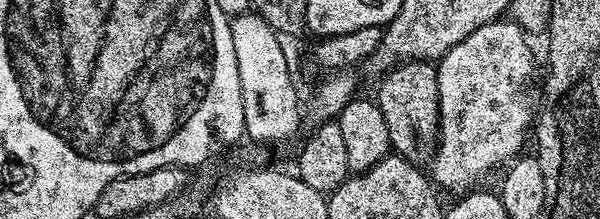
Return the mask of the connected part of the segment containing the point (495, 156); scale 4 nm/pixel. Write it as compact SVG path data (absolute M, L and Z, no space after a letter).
M505 17L494 19L463 37L436 64L439 117L431 179L438 188L472 188L480 175L522 154L525 134L531 131L529 99L525 96L525 86L533 75L529 39L518 23Z

